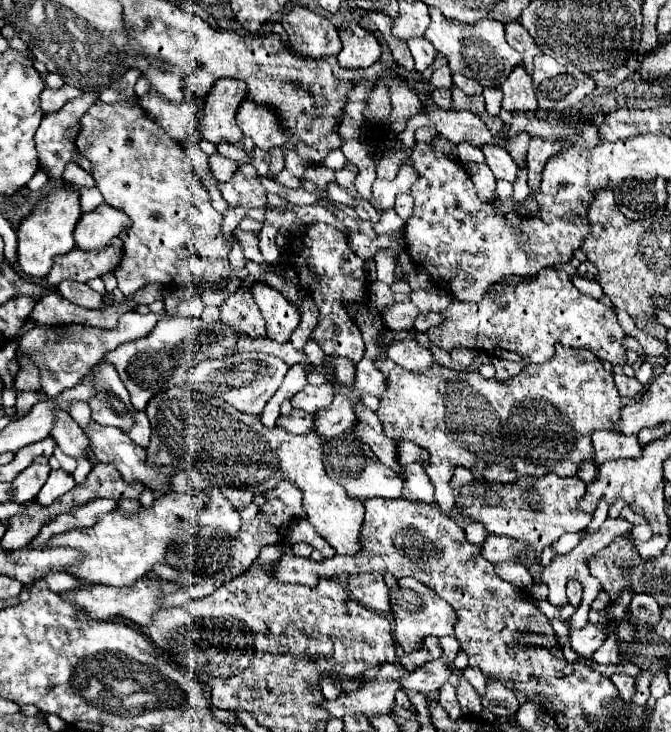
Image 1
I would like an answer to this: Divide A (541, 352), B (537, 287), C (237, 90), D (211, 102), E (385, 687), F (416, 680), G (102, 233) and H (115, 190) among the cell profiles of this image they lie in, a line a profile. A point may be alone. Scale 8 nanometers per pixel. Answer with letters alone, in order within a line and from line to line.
A B
C D
E
F
G
H

